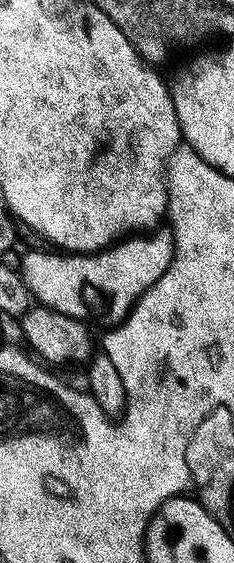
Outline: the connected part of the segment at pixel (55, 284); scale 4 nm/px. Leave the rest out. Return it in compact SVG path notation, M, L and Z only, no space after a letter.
M154 230L152 233L137 233L132 237L126 237L103 251L92 253L54 253L52 250L24 252L25 256L19 264L19 272L30 296L40 306L49 307L52 311L58 311L69 315L78 321L90 321L89 319L102 319L105 325L116 325L126 319L129 310L136 305L139 297L167 273L167 269L173 260L173 236L168 230Z

